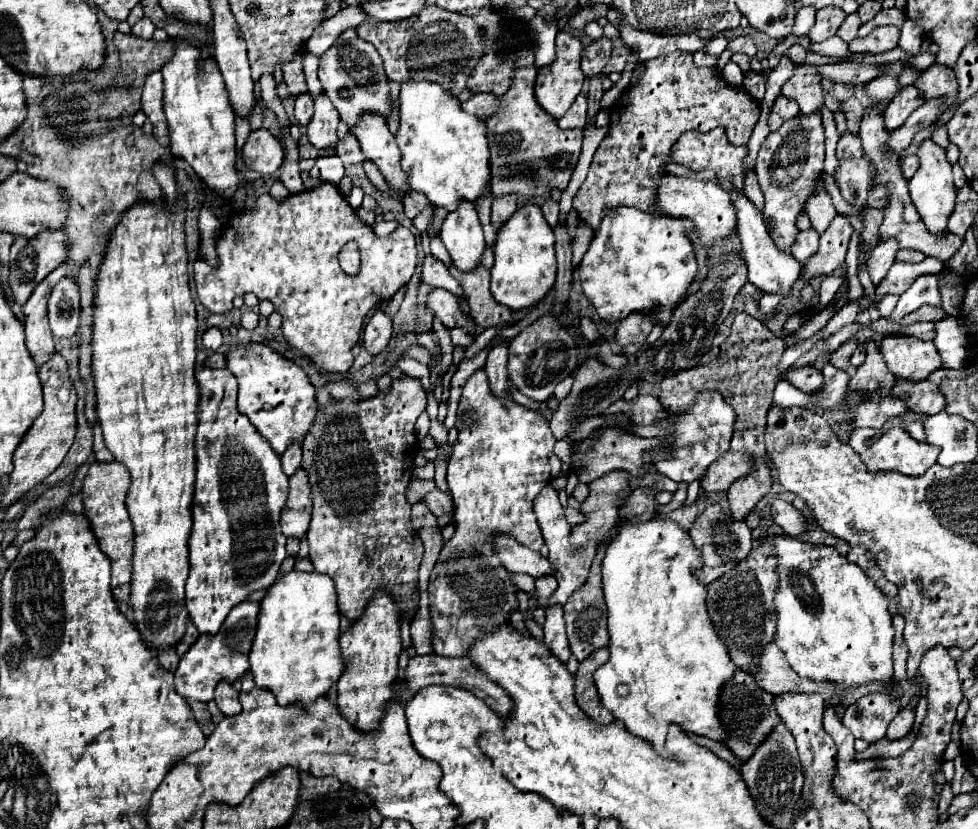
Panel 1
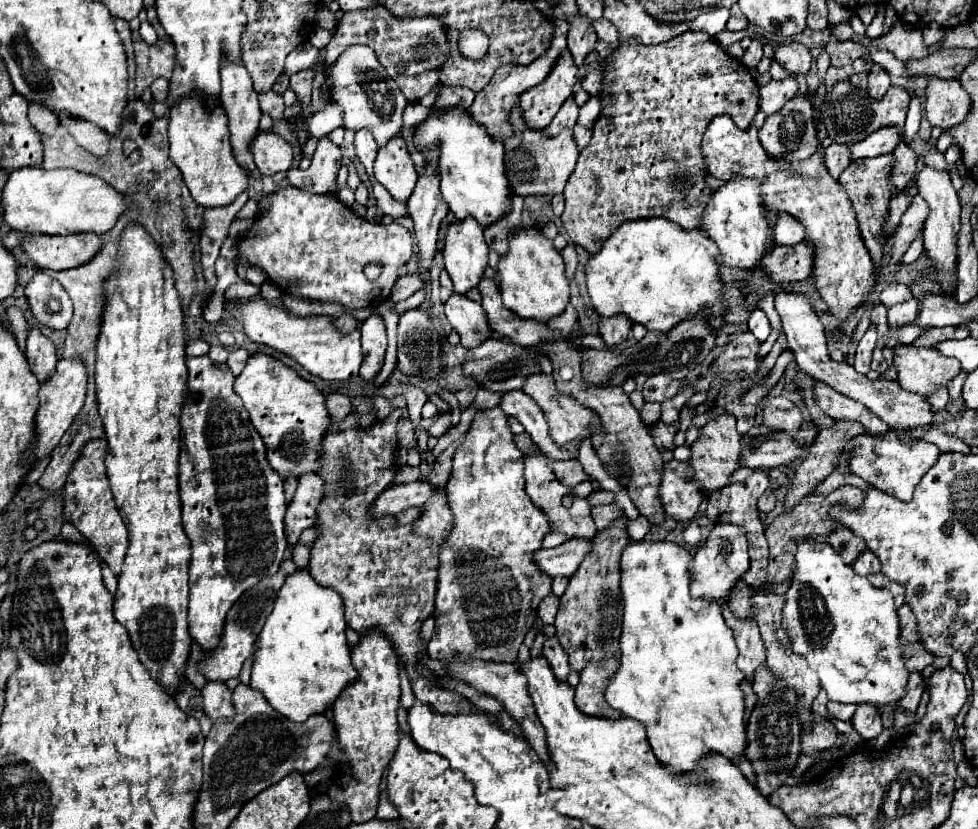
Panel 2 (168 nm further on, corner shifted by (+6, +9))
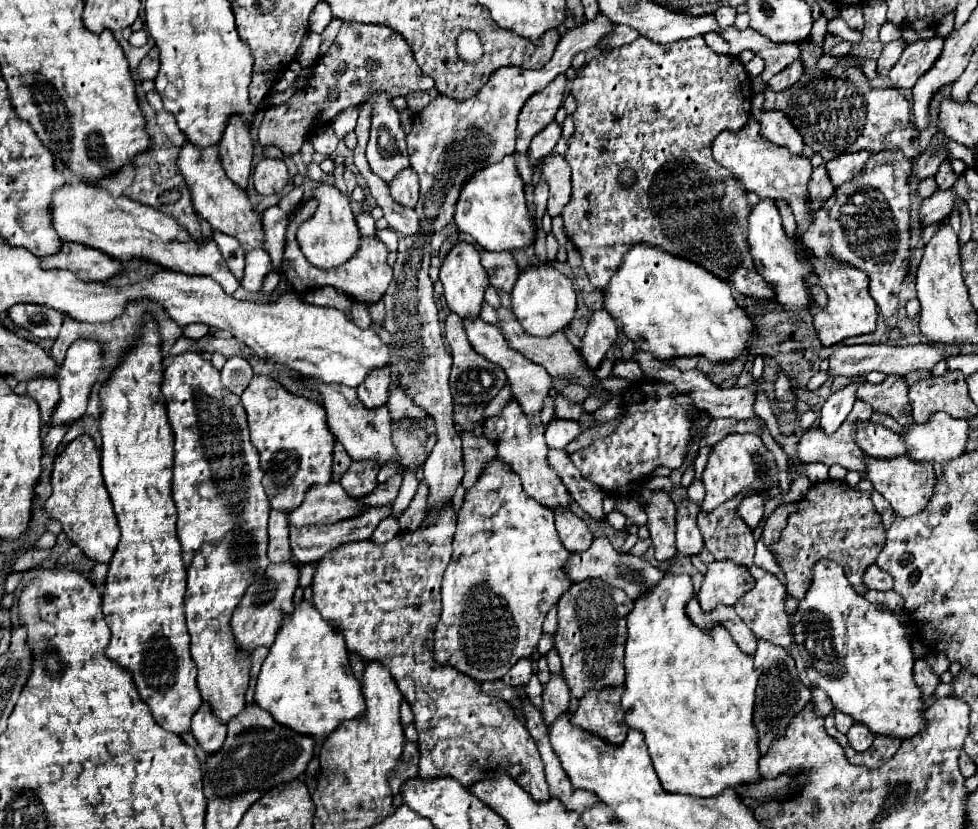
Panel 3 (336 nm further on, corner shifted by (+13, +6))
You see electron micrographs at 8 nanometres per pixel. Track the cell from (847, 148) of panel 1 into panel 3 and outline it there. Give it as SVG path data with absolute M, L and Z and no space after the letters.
M821 164L819 168L813 170L811 180L809 180L809 190L807 190L807 198L811 204L811 210L819 210L823 206L823 202L835 192L835 188L831 188L831 182L827 180L827 172L825 172L825 164Z

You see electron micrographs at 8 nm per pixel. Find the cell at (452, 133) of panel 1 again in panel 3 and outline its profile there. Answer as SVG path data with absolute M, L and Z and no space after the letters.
M505 156L499 164L491 164L479 170L469 184L463 186L463 196L455 208L455 222L463 234L477 240L483 250L489 252L517 252L531 246L537 238L537 226L527 210L525 184L519 176L513 156Z

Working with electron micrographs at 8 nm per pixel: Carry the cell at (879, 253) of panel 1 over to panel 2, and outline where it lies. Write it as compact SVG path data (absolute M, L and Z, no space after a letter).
M916 195L912 205L908 207L908 211L902 215L894 235L892 235L892 247L890 247L890 257L892 261L900 261L902 255L906 253L908 245L916 239L916 235L922 231L926 219L926 203L922 203L922 199Z

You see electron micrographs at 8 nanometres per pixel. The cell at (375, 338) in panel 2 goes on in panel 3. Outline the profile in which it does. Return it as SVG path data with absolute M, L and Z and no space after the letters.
M381 368L371 372L371 376L357 388L357 396L365 408L373 410L387 402L387 390L389 390L389 370Z

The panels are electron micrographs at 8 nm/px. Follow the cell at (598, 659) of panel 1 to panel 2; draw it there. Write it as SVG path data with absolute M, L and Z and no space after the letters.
M608 659L608 661L588 661L586 667L580 673L580 683L576 685L576 707L582 713L588 713L592 717L608 717L608 719L618 719L622 715L616 713L616 709L610 709L602 697L602 689L606 687L606 677L614 673L618 667L618 659Z

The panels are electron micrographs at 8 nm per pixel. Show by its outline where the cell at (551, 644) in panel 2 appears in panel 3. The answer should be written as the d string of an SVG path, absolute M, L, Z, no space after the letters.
M551 676L551 682L543 690L543 718L547 726L569 710L569 700L571 694L567 692L565 680L561 676Z

